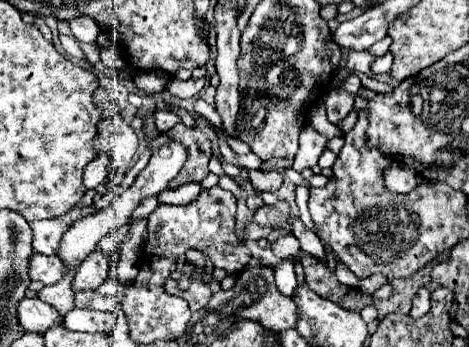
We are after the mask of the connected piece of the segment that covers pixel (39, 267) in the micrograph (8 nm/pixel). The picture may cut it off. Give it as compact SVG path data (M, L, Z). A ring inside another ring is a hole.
M31 256L31 280L41 280L43 284L57 284L65 276L65 270L67 268L59 256Z

